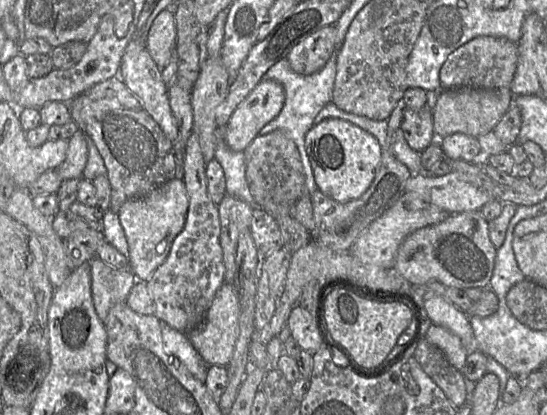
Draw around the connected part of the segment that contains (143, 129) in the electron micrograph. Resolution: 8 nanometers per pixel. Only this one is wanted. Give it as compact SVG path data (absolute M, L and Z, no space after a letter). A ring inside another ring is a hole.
M83 94L71 101L69 107L72 121L95 143L104 160L111 185L110 211L118 213L125 202L177 178L174 145L144 109L124 109L118 102L91 99Z

